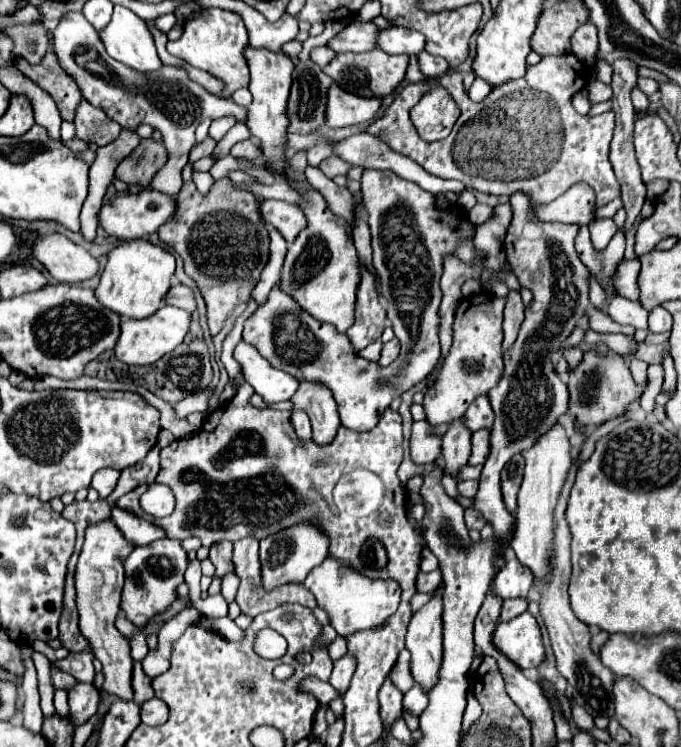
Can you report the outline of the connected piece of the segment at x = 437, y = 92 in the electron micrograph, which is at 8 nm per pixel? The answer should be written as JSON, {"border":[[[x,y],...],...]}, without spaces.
{"border":[[[433,89],[421,97],[421,101],[411,109],[411,121],[419,136],[425,141],[446,138],[459,119],[459,109],[455,101],[445,93],[445,89]]]}

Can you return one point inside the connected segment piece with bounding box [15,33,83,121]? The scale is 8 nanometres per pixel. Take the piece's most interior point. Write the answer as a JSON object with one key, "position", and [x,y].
{"position":[48,74]}

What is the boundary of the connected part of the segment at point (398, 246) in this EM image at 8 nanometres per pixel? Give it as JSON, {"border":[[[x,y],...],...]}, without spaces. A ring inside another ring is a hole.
{"border":[[[365,169],[361,191],[363,205],[369,211],[373,265],[381,277],[381,295],[389,301],[387,317],[401,343],[399,359],[389,367],[369,367],[369,361],[353,353],[353,347],[343,333],[303,311],[299,303],[281,289],[281,283],[275,283],[267,301],[245,321],[243,331],[243,339],[255,345],[275,369],[283,369],[299,381],[323,379],[335,395],[341,425],[353,431],[373,429],[377,417],[381,417],[395,397],[433,371],[441,357],[437,309],[441,303],[439,279],[443,273],[443,257],[451,255],[459,241],[473,235],[473,225],[469,223],[465,209],[459,205],[437,209],[435,195],[413,181],[401,179],[393,171]],[[461,211],[463,223],[455,225]]]}

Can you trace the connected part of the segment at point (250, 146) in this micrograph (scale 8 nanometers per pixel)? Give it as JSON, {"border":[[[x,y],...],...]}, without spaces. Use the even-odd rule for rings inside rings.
{"border":[[[241,141],[241,143],[235,143],[231,147],[231,155],[233,157],[243,157],[243,159],[254,159],[261,156],[261,149],[253,143],[253,141]]]}

